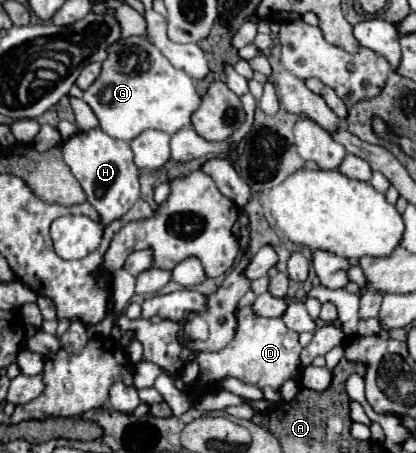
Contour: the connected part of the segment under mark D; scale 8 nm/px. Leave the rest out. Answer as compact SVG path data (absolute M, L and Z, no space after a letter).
M252 306L240 308L238 316L238 330L234 340L218 350L218 352L200 352L198 354L198 364L200 364L200 382L196 384L196 390L200 394L214 392L216 382L222 380L224 376L238 378L246 384L264 388L280 388L286 380L298 376L300 368L300 342L298 342L298 332L290 330L282 318L262 318L256 316Z

